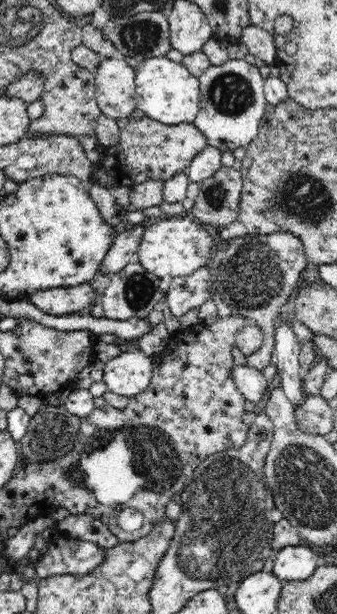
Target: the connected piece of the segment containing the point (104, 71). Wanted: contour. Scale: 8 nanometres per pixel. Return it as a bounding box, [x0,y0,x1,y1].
[94,60,137,120]

